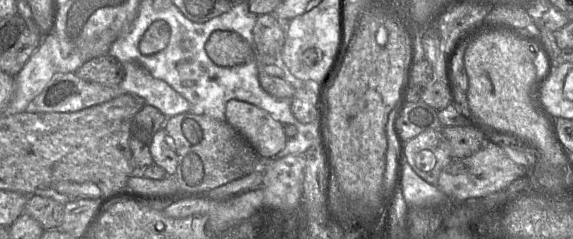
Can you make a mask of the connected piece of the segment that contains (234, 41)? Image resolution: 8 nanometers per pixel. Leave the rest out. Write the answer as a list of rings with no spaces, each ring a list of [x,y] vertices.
[[[218,31],[212,33],[206,42],[206,51],[211,59],[222,66],[244,64],[255,56],[256,51],[236,33]]]

